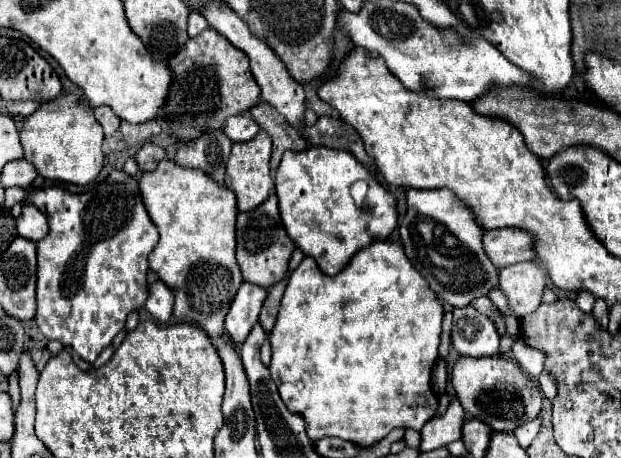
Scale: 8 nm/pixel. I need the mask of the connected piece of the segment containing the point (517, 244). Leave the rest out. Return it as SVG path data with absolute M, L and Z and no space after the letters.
M493 229L483 233L483 249L497 269L531 261L533 239L519 229Z

